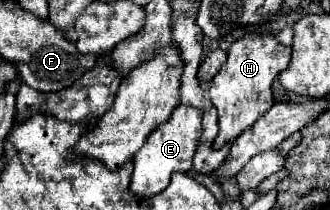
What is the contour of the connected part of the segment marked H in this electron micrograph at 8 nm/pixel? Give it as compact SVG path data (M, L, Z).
M245 35L229 47L225 67L221 67L221 71L213 77L209 87L209 99L219 111L219 135L215 137L213 149L237 139L245 127L251 127L261 115L265 115L265 111L269 111L269 107L273 107L275 99L271 85L275 77L289 65L289 59L291 47L279 45L273 35Z

